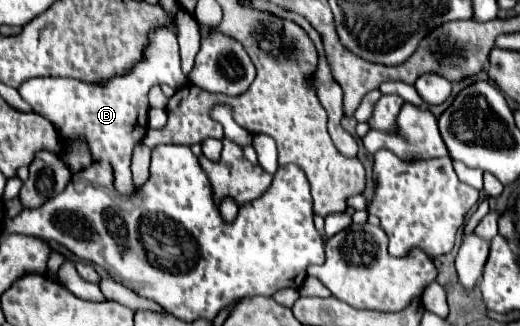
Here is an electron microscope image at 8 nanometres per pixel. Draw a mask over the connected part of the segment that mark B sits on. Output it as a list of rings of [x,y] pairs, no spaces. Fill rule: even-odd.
[[[171,28],[151,30],[147,34],[147,48],[143,48],[141,60],[123,76],[113,76],[111,80],[103,80],[99,84],[79,82],[75,78],[29,78],[21,84],[19,94],[33,108],[33,112],[53,124],[65,144],[67,140],[75,140],[75,136],[79,136],[79,140],[87,140],[93,162],[107,160],[113,168],[115,188],[129,196],[135,192],[129,168],[131,154],[135,144],[139,144],[147,132],[147,92],[153,84],[167,84],[175,90],[187,84],[187,78],[181,72],[179,46]]]

